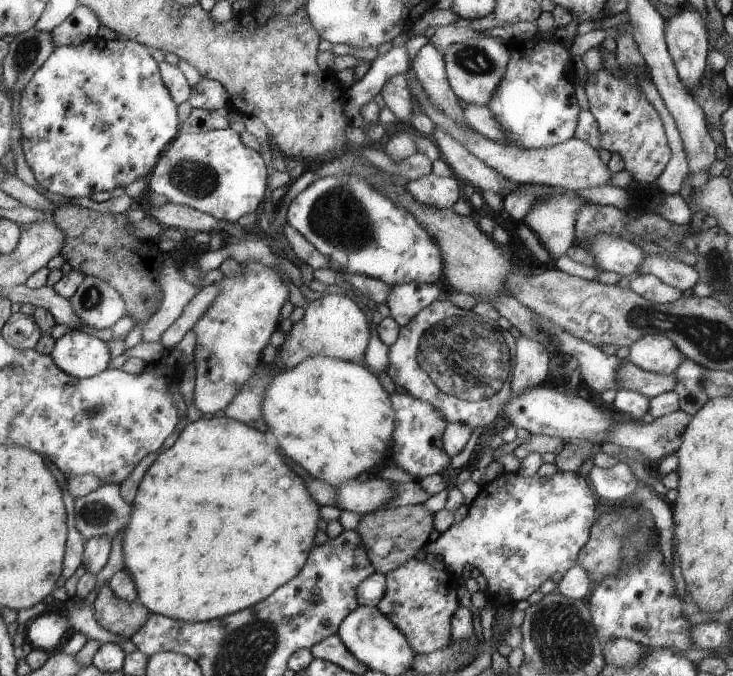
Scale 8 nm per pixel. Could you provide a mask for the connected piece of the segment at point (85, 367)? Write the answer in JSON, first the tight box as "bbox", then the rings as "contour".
{"bbox":[52,329,112,378],"contour":[[[70,329],[53,341],[52,360],[74,378],[94,377],[106,370],[112,360],[108,342],[80,330]]]}

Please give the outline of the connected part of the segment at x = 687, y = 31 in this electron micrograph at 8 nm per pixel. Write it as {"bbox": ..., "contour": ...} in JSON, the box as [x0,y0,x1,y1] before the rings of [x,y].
{"bbox":[665,5,708,90],"contour":[[[691,5],[684,6],[684,10],[680,10],[677,15],[666,18],[665,23],[665,42],[676,66],[678,76],[680,76],[680,80],[685,84],[687,90],[696,90],[702,86],[702,80],[705,78],[705,65],[708,56],[706,20]]]}

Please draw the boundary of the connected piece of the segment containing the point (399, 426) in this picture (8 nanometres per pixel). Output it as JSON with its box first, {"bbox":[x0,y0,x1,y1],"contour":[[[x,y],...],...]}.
{"bbox":[392,391,450,482],"contour":[[[396,391],[392,394],[392,406],[396,414],[395,445],[392,446],[393,465],[408,472],[419,482],[430,474],[441,474],[450,464],[450,456],[444,452],[442,442],[448,424],[446,416],[438,412],[432,404],[404,392]]]}

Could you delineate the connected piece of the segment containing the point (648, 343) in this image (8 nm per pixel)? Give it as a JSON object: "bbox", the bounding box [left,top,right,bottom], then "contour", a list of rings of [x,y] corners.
{"bbox":[629,334,684,375],"contour":[[[647,334],[629,348],[629,361],[634,366],[661,375],[672,375],[684,358],[679,347],[664,335]]]}

